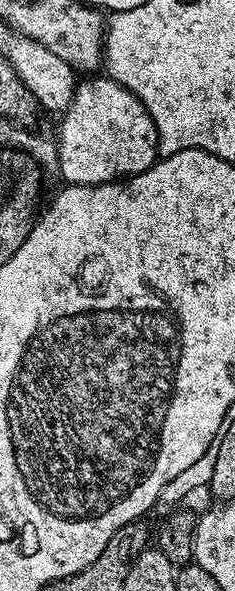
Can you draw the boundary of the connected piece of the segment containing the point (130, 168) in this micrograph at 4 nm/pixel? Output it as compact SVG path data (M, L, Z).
M90 75L79 80L74 87L74 98L66 112L61 114L62 130L56 136L58 147L57 172L62 172L66 185L109 185L119 179L129 179L136 173L143 173L159 160L158 132L148 115L148 111L120 83L108 75Z

